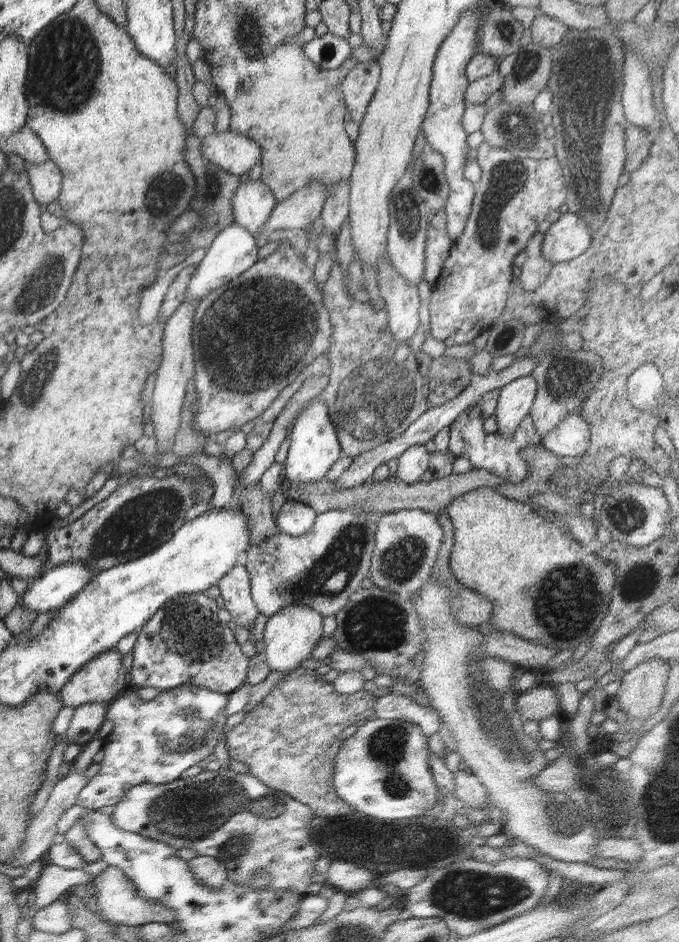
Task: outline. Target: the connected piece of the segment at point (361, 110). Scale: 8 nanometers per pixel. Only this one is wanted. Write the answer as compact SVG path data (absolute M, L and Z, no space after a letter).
M372 61L360 62L344 77L342 94L352 120L362 122L381 76L380 66Z

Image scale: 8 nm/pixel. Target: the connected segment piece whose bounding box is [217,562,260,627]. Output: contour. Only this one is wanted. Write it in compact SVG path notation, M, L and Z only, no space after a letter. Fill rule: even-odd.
M243 562L237 563L228 574L218 581L218 587L234 622L248 627L259 610L251 595L250 577Z

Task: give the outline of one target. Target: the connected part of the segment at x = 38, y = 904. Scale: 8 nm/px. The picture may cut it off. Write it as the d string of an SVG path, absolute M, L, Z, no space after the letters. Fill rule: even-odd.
M44 864L40 878L32 884L32 908L37 910L44 908L71 892L74 887L88 890L96 875L84 872L83 869L64 868L55 864Z

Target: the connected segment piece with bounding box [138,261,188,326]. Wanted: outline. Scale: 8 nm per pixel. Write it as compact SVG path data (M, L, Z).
M185 261L178 264L165 272L165 274L162 274L159 279L151 283L143 292L138 313L144 325L149 326L156 319L168 287L173 283L173 280L182 269L188 266Z

